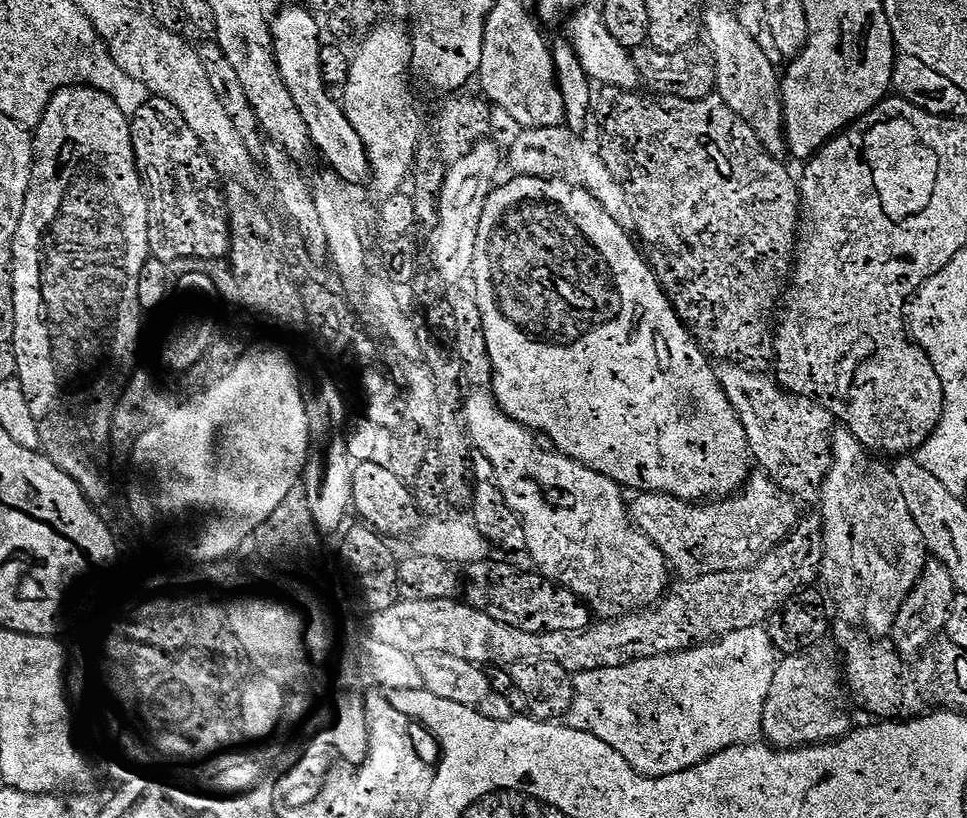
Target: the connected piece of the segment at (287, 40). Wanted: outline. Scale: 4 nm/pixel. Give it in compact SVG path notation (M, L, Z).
M307 7L284 8L271 21L272 49L276 52L276 61L282 78L302 114L312 136L315 151L324 155L329 169L334 171L349 186L363 185L369 179L370 165L364 154L364 143L358 138L358 130L350 126L343 107L328 96L324 79L320 73L320 46L317 37L321 25L317 17Z

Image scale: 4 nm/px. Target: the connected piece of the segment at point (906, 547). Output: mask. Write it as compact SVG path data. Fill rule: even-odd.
M840 426L833 431L832 434L832 465L830 466L830 470L826 474L826 478L824 479L824 485L820 488L820 494L818 497L818 505L820 504L820 513L818 513L818 519L822 525L822 531L824 533L824 553L822 554L822 562L820 563L820 575L819 579L822 581L824 580L824 584L826 587L828 587L827 595L830 597L832 595L832 600L834 603L836 603L836 608L838 611L840 611L840 616L842 619L844 619L844 622L847 622L849 625L855 626L857 629L863 630L865 633L871 634L873 637L876 638L884 638L889 635L892 631L892 624L895 622L896 615L899 614L899 611L902 609L903 602L907 598L908 595L911 594L912 588L915 586L916 583L919 582L920 576L923 574L924 565L926 563L926 545L924 542L924 539L922 538L921 531L918 530L918 526L914 522L914 518L910 514L910 506L906 506L906 498L902 498L902 490L898 486L898 478L896 477L895 471L891 467L888 468L884 464L879 464L876 460L871 460L870 457L868 457L869 449L865 447L865 445L856 437L855 431L851 427L848 426Z

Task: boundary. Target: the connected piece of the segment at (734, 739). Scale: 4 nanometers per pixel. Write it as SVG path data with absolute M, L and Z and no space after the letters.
M756 625L754 627L746 627L737 632L726 633L726 635L722 636L718 645L687 648L684 652L674 652L670 656L642 658L617 668L578 672L572 676L572 704L566 713L566 723L569 728L594 734L594 738L602 738L602 742L606 742L606 746L614 746L614 750L618 750L618 754L622 754L622 758L626 758L626 762L630 762L630 766L634 771L642 773L643 776L678 774L682 770L698 766L704 760L709 760L714 754L718 754L727 748L732 748L736 744L753 743L761 735L763 710L766 706L771 683L774 681L777 663L778 649L774 646L767 627Z

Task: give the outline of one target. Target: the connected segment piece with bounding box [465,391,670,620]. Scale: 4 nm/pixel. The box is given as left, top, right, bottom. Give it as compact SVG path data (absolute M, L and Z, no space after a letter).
M491 391L471 399L465 412L471 443L475 451L494 466L495 482L502 490L504 501L516 511L526 530L526 552L532 555L539 575L568 588L595 615L597 612L600 620L616 620L619 616L651 608L667 593L670 587L668 560L662 550L650 542L648 535L632 523L630 508L619 484L569 456L547 447L540 448L536 441L539 439L517 420L510 419Z

